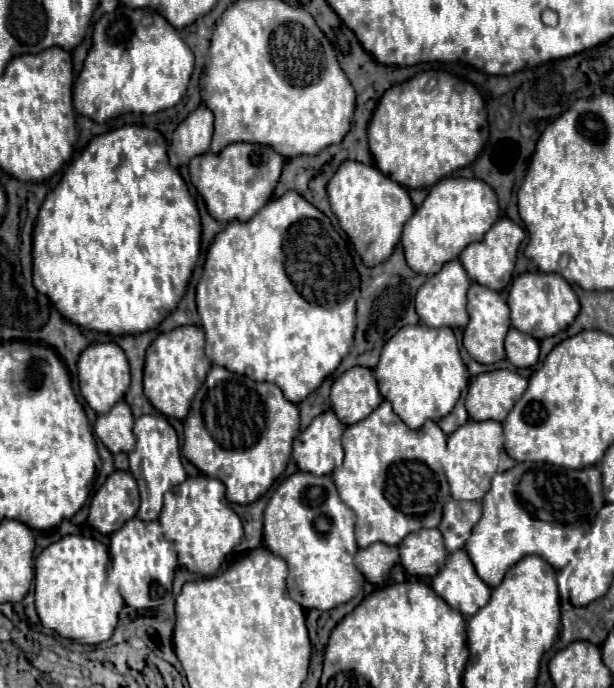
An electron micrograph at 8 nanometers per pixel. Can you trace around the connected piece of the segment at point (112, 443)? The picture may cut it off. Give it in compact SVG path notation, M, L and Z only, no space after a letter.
M119 400L107 414L99 414L95 422L97 438L113 452L131 452L133 450L133 414L125 400Z

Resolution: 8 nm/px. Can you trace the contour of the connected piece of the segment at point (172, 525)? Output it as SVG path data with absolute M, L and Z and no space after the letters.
M205 474L191 476L183 484L177 484L165 492L159 524L165 538L171 540L171 548L179 556L179 564L203 576L215 574L225 556L239 544L243 536L241 520L229 508L225 498L225 486L221 480Z

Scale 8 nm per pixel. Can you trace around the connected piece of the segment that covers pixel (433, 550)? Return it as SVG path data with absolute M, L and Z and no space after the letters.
M423 528L421 532L411 532L399 544L401 564L407 572L417 576L435 576L447 558L441 532L437 528Z

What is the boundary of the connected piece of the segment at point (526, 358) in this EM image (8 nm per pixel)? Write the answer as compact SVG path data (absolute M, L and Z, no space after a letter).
M509 328L505 338L505 352L513 366L527 368L533 366L539 358L539 342L533 336L519 332L517 328Z

